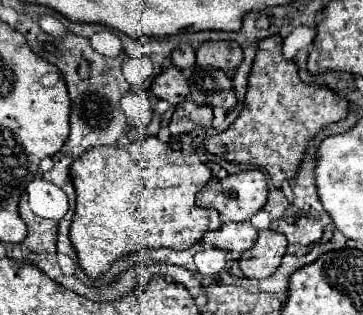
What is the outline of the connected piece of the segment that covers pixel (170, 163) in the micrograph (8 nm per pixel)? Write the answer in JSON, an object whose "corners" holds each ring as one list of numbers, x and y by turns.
{"corners":[[146,137,124,147,94,147,72,163,70,175,76,189,70,241,90,279,100,279,112,263,128,253,160,247,182,251,202,241,206,231,222,227,216,211,194,205,198,191,212,173,198,159,190,141,182,141,180,149,158,137]]}

